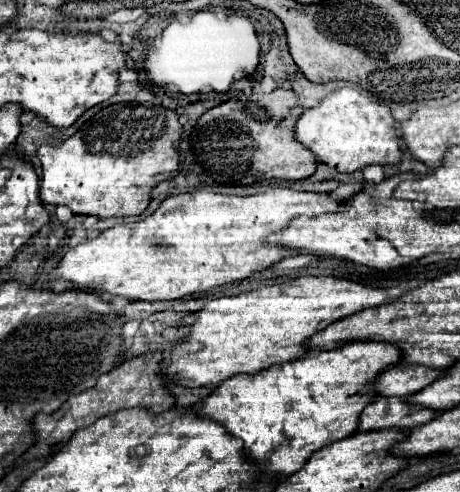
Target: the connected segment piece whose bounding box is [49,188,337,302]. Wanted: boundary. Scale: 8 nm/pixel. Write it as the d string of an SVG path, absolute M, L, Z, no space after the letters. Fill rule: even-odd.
M201 188L193 194L177 194L165 198L163 204L143 220L131 224L117 224L113 228L103 230L97 238L67 250L59 264L51 268L49 278L63 278L85 292L107 292L129 300L175 300L195 292L207 292L227 282L243 280L255 274L257 270L263 270L287 258L289 254L279 246L265 246L265 236L269 232L283 230L295 216L317 216L333 210L337 210L337 200L331 200L325 194L315 192L273 188L269 192L255 196L225 196Z

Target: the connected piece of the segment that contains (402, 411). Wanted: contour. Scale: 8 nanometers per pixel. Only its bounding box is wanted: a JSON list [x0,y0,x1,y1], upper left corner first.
[359,398,435,432]

